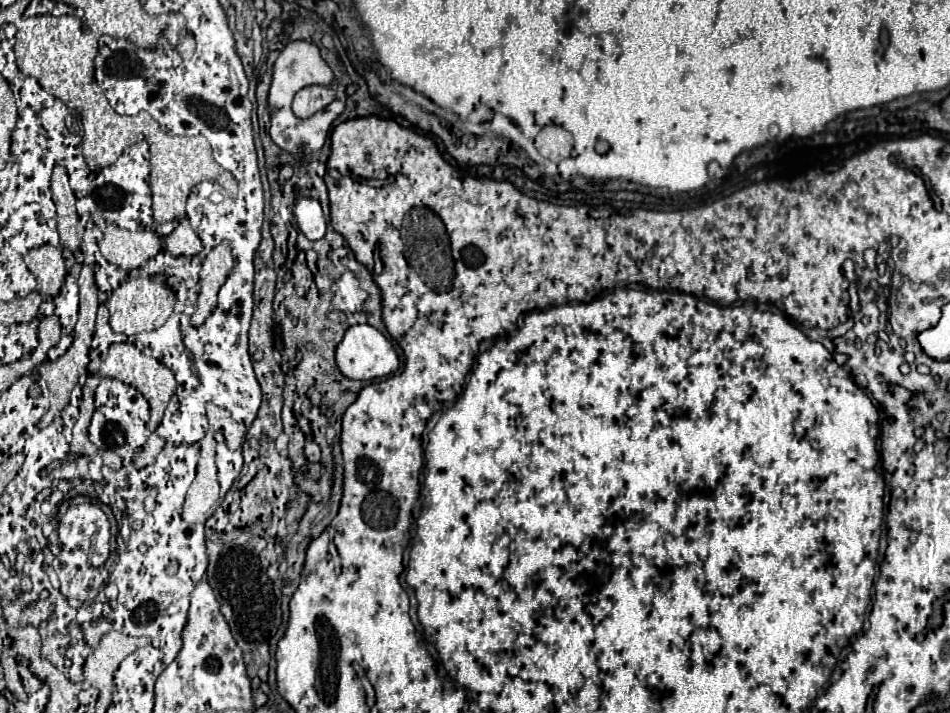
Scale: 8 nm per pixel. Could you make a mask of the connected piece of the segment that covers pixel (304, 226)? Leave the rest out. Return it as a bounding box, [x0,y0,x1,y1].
[293,190,327,240]

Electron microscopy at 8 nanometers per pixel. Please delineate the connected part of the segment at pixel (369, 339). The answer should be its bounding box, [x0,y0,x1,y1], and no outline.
[335,324,399,380]

